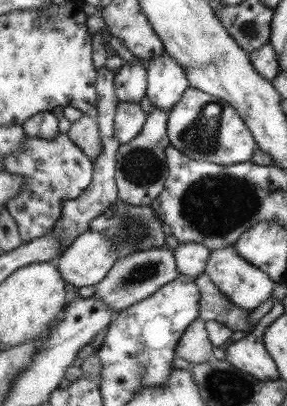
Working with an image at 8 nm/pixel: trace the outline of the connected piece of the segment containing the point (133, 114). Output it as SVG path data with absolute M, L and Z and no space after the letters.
M133 102L119 104L114 116L114 130L121 144L133 141L142 133L143 122L145 122L145 112L139 104Z

